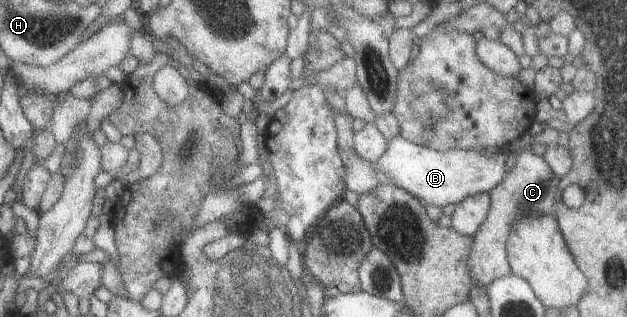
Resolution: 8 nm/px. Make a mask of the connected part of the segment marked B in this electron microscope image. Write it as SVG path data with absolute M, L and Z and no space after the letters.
M399 134L386 142L386 149L381 156L371 163L371 168L381 181L404 190L424 206L437 208L456 205L468 196L488 193L501 181L508 150L498 150L495 155L479 154L463 149L435 151L428 147L410 143Z

